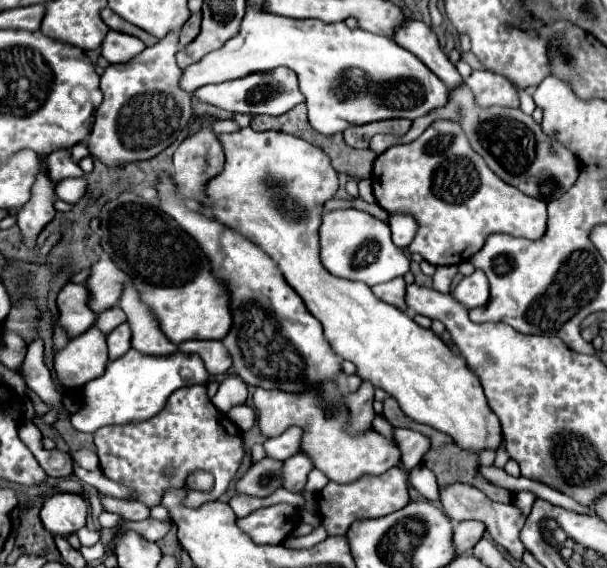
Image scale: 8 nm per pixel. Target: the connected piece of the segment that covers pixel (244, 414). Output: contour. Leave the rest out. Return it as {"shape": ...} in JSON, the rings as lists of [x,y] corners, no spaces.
{"shape":[[[237,405],[237,407],[233,407],[229,413],[227,413],[235,423],[237,423],[237,427],[239,429],[251,429],[253,427],[253,423],[255,423],[255,413],[253,413],[253,409],[251,407],[247,407],[247,405]]]}

